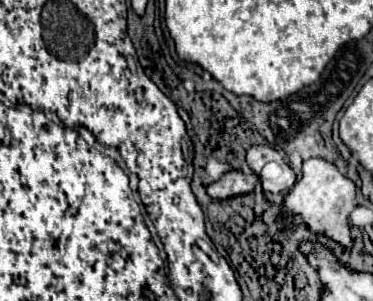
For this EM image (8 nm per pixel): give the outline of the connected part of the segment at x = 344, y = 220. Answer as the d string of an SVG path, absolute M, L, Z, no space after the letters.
M309 158L303 162L303 176L295 182L293 190L283 200L283 208L287 212L287 226L295 226L299 222L307 224L309 230L321 232L337 242L341 242L347 250L351 246L349 234L349 214L355 208L355 182L339 172L335 164L323 158Z

